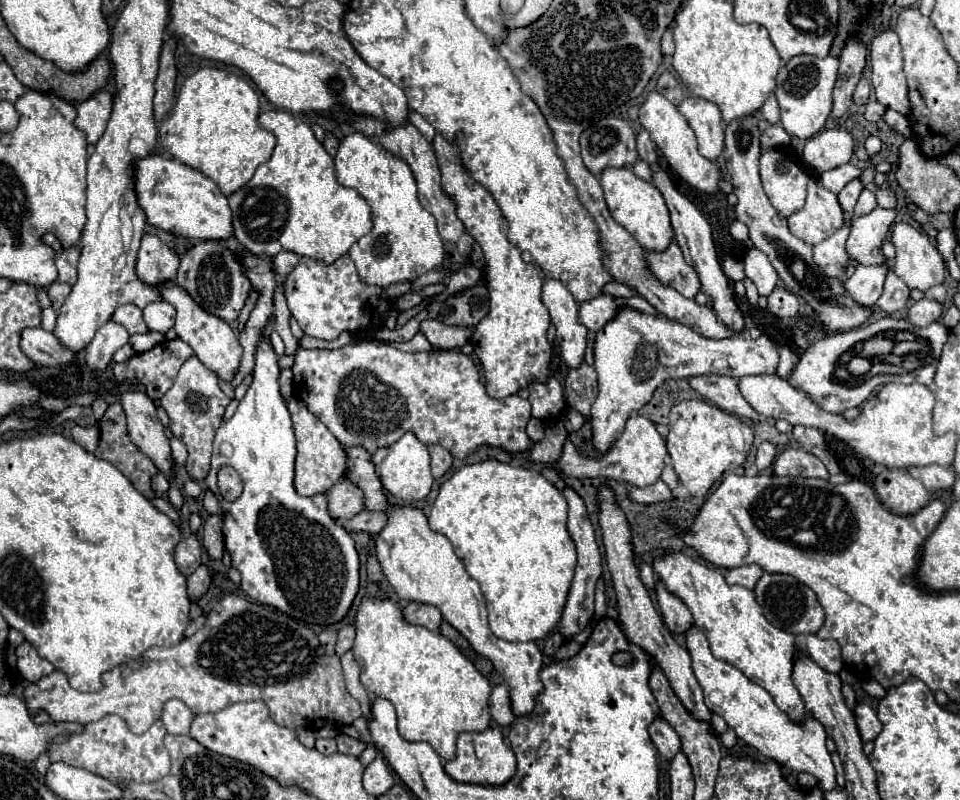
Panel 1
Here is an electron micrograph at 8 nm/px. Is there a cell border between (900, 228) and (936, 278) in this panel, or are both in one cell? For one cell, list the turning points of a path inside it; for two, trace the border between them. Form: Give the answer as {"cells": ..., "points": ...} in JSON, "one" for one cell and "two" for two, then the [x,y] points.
{"cells":"one","points":[[929,265],[938,274]]}

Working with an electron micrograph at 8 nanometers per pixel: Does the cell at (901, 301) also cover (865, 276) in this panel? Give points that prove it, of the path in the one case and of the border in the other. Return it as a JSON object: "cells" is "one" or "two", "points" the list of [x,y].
{"cells":"two","points":[[875,305],[875,303],[878,301],[878,299],[883,293],[884,282],[886,281],[886,276],[889,275],[889,271],[891,268]]}

